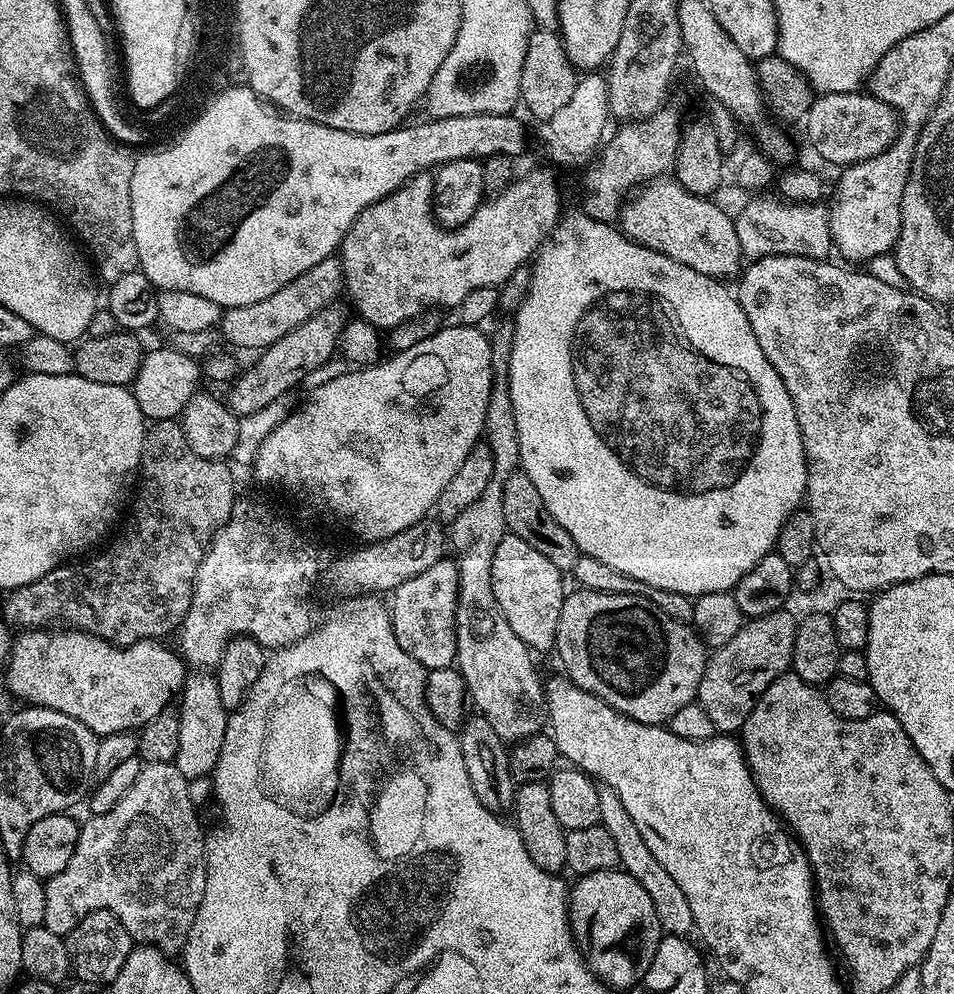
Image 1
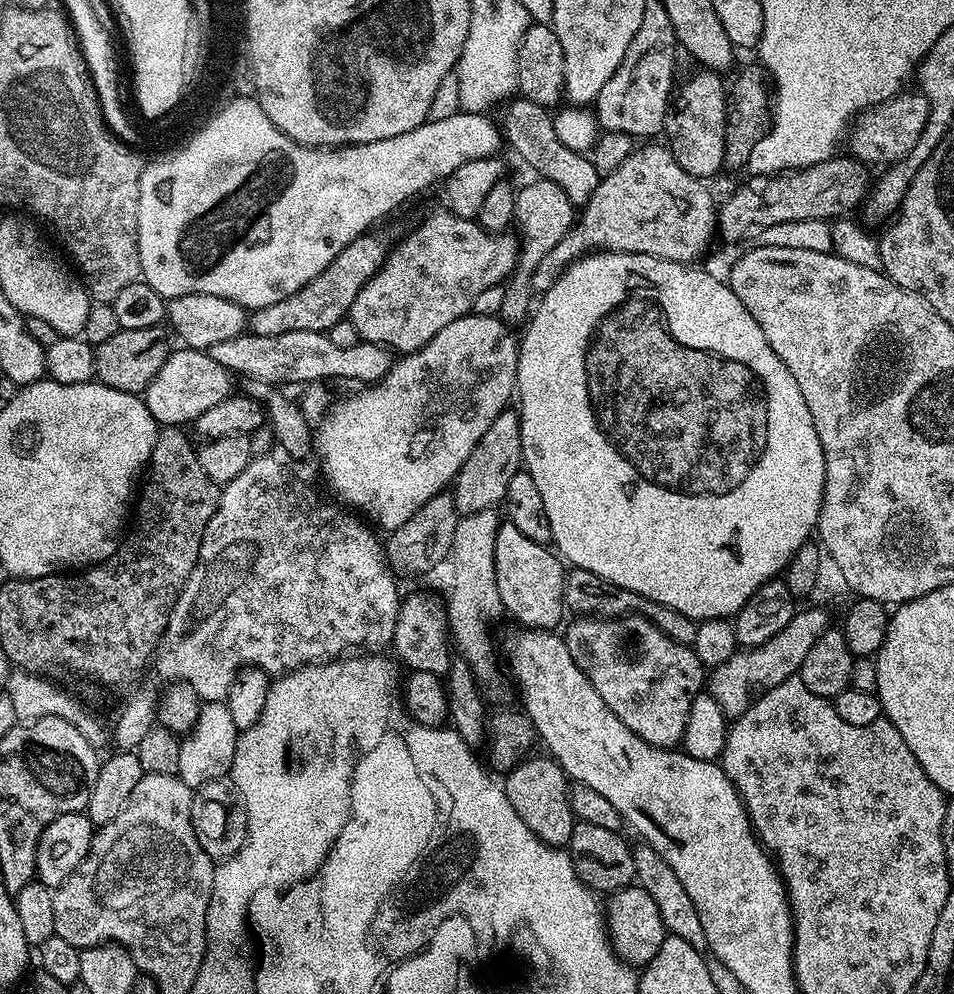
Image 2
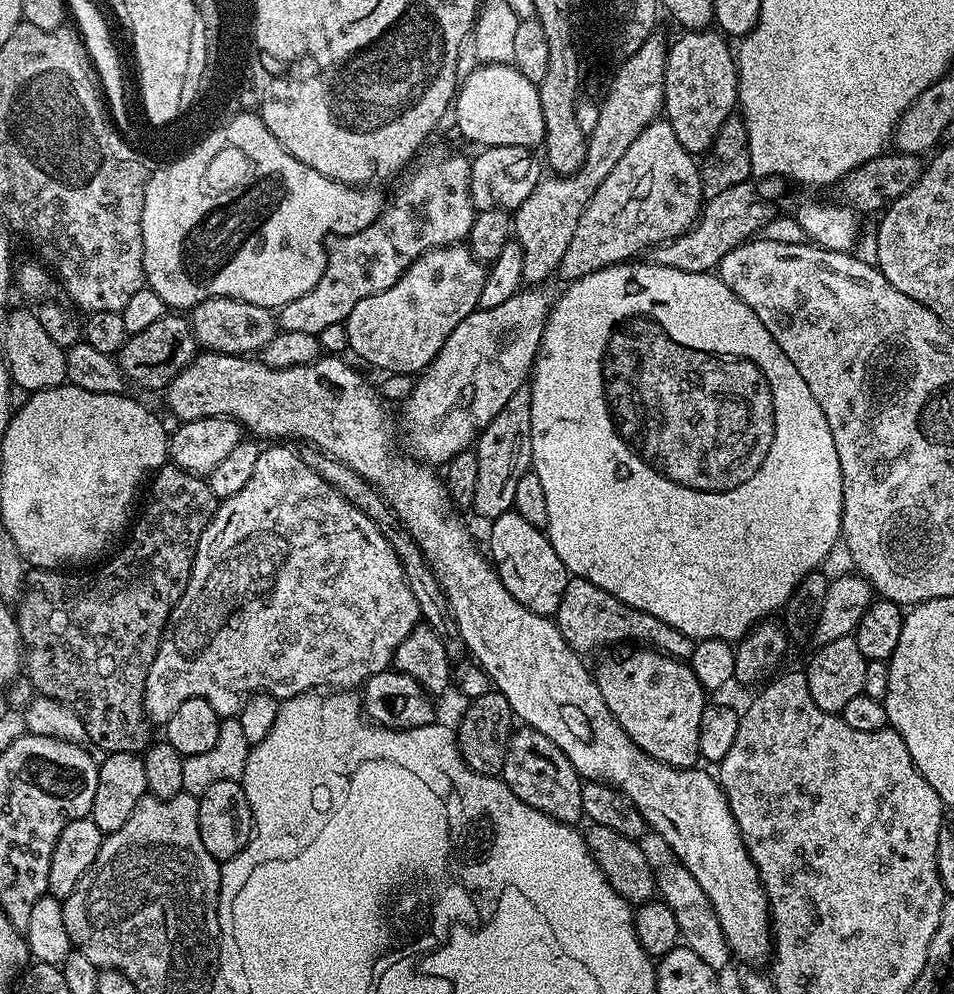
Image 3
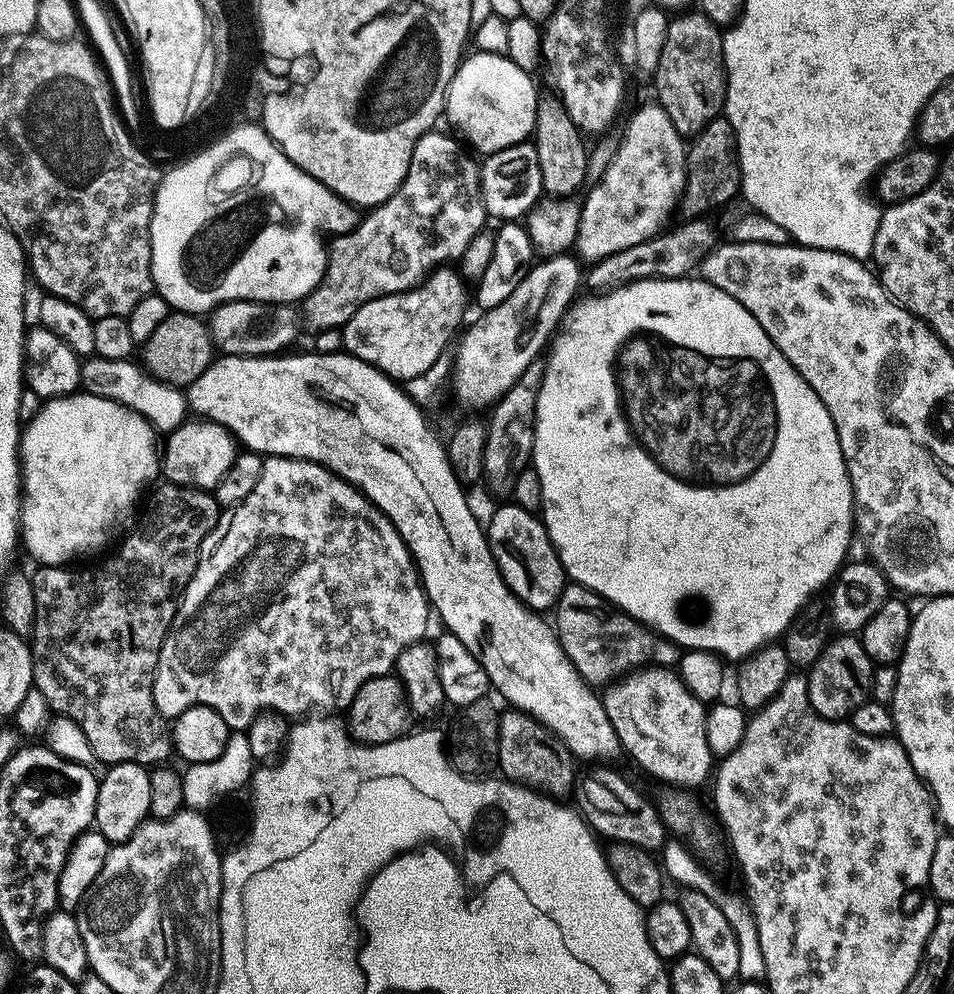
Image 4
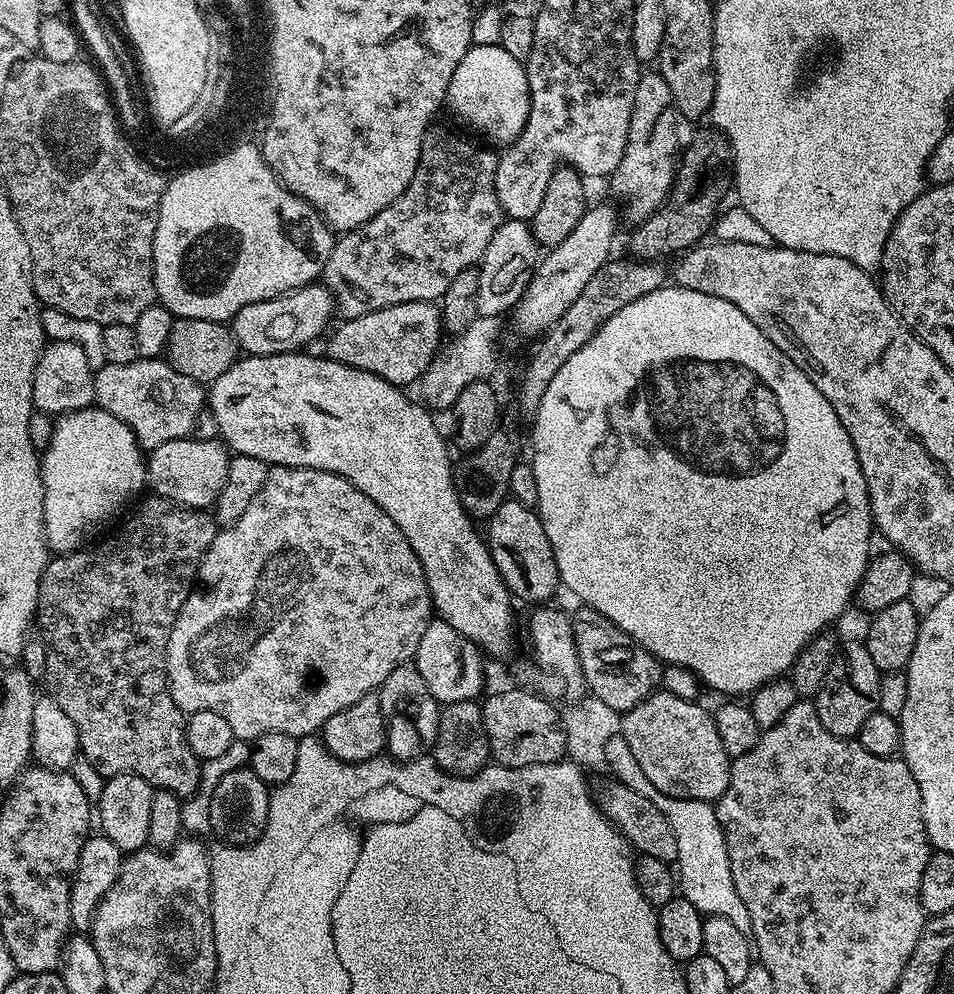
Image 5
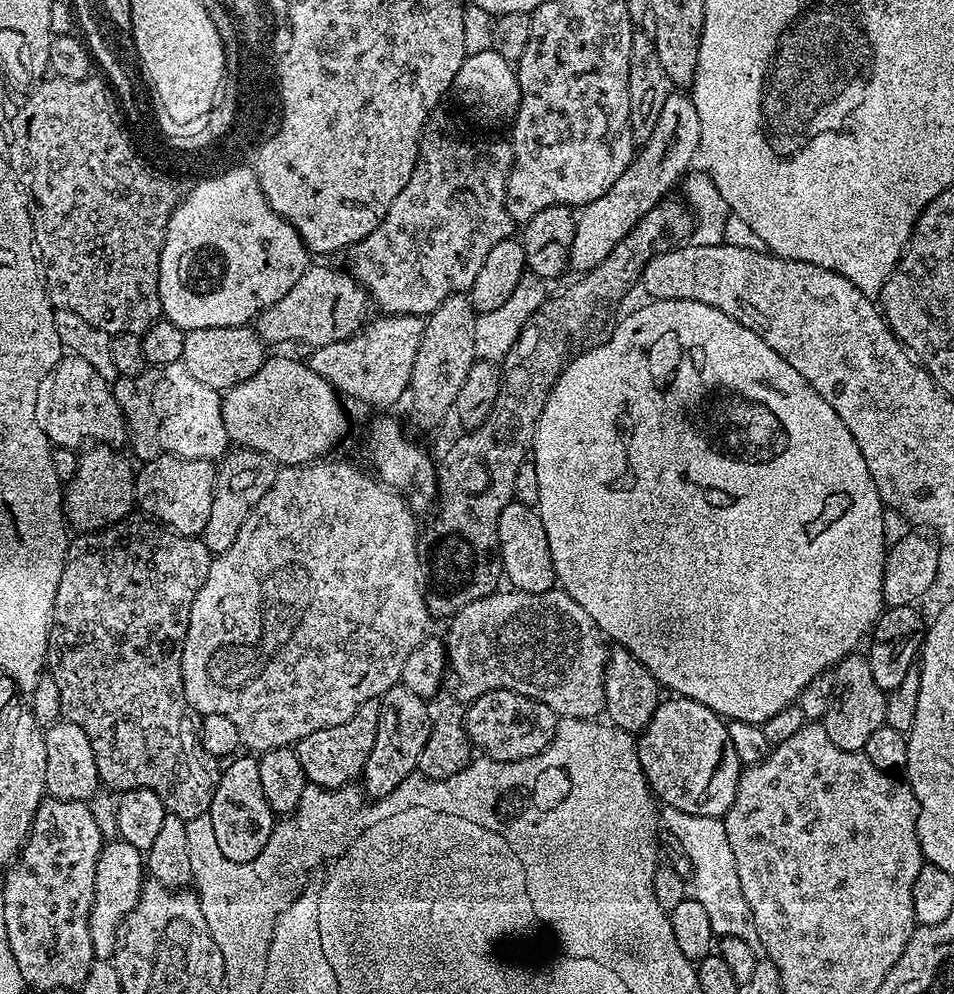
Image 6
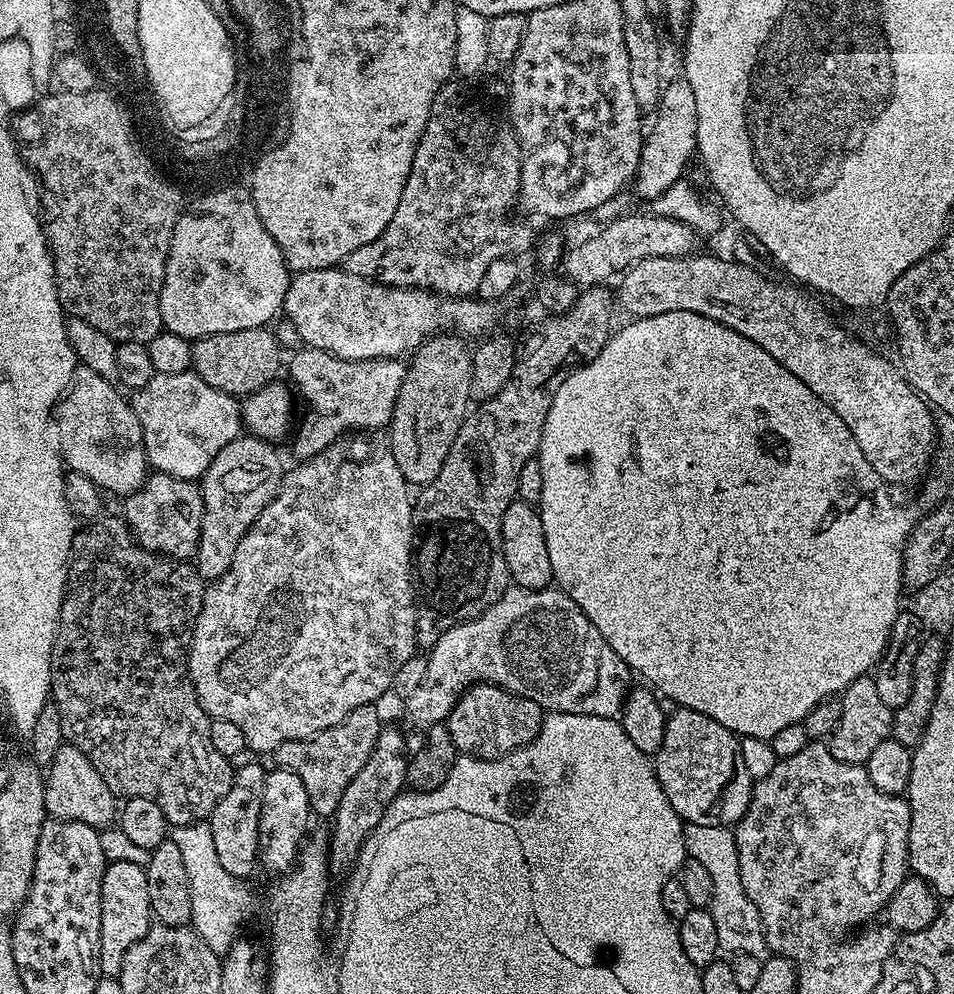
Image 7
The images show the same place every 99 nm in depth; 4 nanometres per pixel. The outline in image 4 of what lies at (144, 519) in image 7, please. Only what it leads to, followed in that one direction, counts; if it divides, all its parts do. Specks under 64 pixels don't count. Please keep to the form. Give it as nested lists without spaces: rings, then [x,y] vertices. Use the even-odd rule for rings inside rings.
[[[192,418],[179,424],[174,431],[167,433],[165,440],[168,441],[165,444],[163,441],[162,444],[163,479],[170,484],[179,484],[182,488],[215,490],[218,482],[222,482],[222,474],[226,474],[226,470],[230,470],[230,466],[236,461],[238,455],[238,444],[232,433],[207,418]]]

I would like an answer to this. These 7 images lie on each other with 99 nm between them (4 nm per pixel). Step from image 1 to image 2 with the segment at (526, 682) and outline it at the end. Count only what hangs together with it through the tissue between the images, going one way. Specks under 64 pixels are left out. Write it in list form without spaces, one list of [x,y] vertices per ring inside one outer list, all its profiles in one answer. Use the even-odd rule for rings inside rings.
[[[541,178],[533,179],[533,181],[517,189],[514,202],[512,218],[514,228],[517,228],[515,231],[518,233],[520,254],[516,257],[516,269],[503,285],[504,297],[498,315],[505,322],[513,322],[512,320],[524,322],[529,319],[530,309],[534,304],[532,272],[538,266],[538,262],[546,258],[546,253],[554,246],[558,246],[562,238],[566,238],[566,234],[572,229],[578,216],[572,200],[566,196],[558,184]],[[487,508],[478,510],[478,514],[460,516],[456,522],[450,553],[452,593],[449,594],[448,600],[446,599],[450,636],[455,647],[469,663],[479,683],[484,686],[494,683],[500,676],[500,668],[495,660],[495,656],[498,656],[498,648],[497,645],[496,648],[492,645],[492,632],[488,629],[488,620],[505,615],[502,598],[498,594],[494,566],[494,542],[501,523],[502,516],[496,508]]]

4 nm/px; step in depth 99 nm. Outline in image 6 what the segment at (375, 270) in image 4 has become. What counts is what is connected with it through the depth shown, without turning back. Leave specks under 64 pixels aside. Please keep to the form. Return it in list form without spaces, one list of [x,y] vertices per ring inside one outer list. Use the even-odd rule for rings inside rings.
[[[444,110],[428,117],[423,136],[420,137],[420,159],[416,161],[410,182],[394,198],[386,218],[366,238],[347,249],[347,271],[369,297],[388,314],[407,314],[427,317],[446,298],[467,293],[482,270],[482,262],[498,242],[513,239],[514,222],[506,210],[508,175],[512,173],[512,145],[507,139],[470,139]]]

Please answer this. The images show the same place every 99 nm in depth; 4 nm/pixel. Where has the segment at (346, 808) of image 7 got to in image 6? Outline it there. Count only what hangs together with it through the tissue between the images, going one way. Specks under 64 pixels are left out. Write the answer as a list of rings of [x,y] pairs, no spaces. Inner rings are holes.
[[[401,683],[386,690],[379,701],[378,734],[374,738],[374,750],[370,750],[370,758],[366,758],[362,773],[363,791],[372,798],[390,794],[405,778],[419,769],[422,746],[426,746],[426,738],[430,738],[434,719],[433,713],[428,713],[426,700]]]

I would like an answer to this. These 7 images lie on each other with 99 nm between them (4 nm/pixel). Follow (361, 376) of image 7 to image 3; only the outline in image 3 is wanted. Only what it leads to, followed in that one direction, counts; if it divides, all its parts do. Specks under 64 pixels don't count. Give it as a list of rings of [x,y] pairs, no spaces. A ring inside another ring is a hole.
[[[463,243],[447,244],[444,248],[432,248],[428,252],[422,253],[419,258],[409,266],[402,278],[398,278],[398,282],[394,282],[394,286],[390,286],[390,290],[382,290],[378,294],[374,294],[370,298],[362,298],[362,302],[358,302],[358,306],[354,306],[354,310],[350,310],[346,325],[348,331],[348,348],[350,352],[357,356],[360,360],[365,360],[368,364],[373,364],[376,368],[381,368],[381,373],[409,373],[419,374],[431,364],[434,357],[438,354],[438,350],[442,350],[442,346],[446,342],[446,338],[450,338],[450,334],[454,330],[454,326],[458,326],[458,322],[462,322],[474,311],[477,311],[480,303],[480,295],[482,294],[482,286],[486,275],[485,265],[474,258],[471,249]]]

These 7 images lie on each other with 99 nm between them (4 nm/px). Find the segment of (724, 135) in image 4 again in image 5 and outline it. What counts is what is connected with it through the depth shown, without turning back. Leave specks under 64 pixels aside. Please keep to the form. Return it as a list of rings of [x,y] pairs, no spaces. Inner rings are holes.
[[[707,126],[688,144],[688,149],[683,149],[678,160],[676,170],[676,180],[672,184],[672,190],[668,194],[668,199],[652,216],[647,216],[644,221],[637,223],[632,232],[632,237],[628,240],[628,248],[633,257],[641,262],[656,262],[660,256],[672,256],[683,254],[689,248],[697,247],[705,239],[704,236],[713,231],[716,217],[725,203],[724,195],[729,195],[734,184],[734,173],[732,171],[732,147],[728,145],[728,140],[715,127]]]

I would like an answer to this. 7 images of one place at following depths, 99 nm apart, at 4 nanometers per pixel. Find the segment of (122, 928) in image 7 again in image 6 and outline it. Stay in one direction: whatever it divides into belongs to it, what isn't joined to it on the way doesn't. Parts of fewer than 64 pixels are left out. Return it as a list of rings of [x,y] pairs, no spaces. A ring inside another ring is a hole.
[[[112,838],[101,847],[94,870],[94,892],[88,915],[88,929],[92,943],[92,955],[95,959],[111,961],[116,942],[120,935],[120,926],[128,916],[128,911],[136,905],[140,890],[146,883],[146,860],[141,852],[130,842]]]

